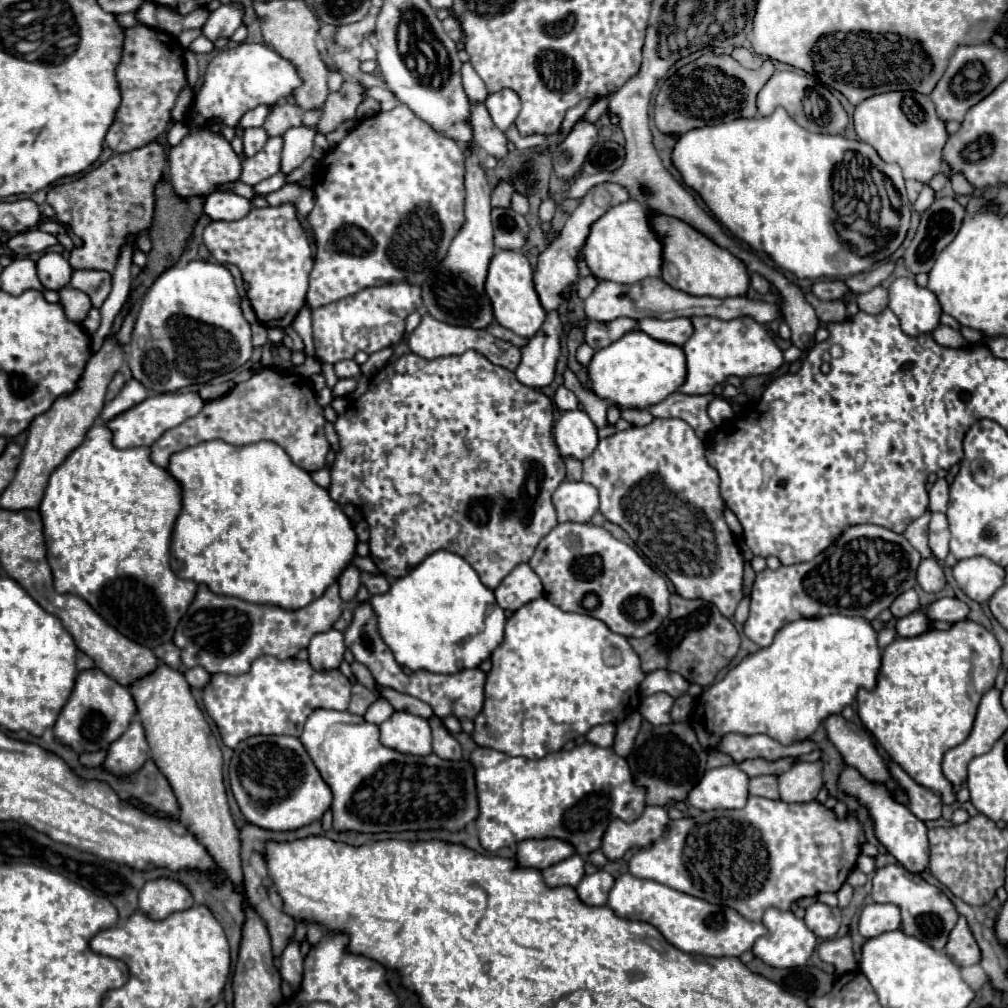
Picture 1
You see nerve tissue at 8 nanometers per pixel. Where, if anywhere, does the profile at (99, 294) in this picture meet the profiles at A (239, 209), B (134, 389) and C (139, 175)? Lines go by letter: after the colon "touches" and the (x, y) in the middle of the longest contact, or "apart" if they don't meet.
A: apart
B: apart
C: touches (93, 269)

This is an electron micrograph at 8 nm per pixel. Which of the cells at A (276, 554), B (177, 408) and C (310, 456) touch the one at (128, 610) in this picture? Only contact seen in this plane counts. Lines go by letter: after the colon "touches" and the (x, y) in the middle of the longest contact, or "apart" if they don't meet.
A: touches (173, 529)
B: touches (121, 448)
C: touches (154, 462)

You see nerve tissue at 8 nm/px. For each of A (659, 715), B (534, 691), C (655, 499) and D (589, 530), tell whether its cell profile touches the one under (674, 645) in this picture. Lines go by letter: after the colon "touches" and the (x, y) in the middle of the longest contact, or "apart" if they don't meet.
A: apart
B: touches (637, 655)
C: touches (704, 600)
D: touches (661, 623)

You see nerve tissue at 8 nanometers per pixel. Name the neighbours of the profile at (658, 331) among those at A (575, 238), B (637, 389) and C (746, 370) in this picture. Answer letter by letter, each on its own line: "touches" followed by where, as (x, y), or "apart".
A: apart
B: touches (658, 340)
C: touches (691, 333)

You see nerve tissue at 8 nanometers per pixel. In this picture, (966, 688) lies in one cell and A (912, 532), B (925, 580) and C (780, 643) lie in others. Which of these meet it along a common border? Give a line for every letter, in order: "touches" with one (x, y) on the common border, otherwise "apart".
A: apart
B: apart
C: touches (876, 678)

